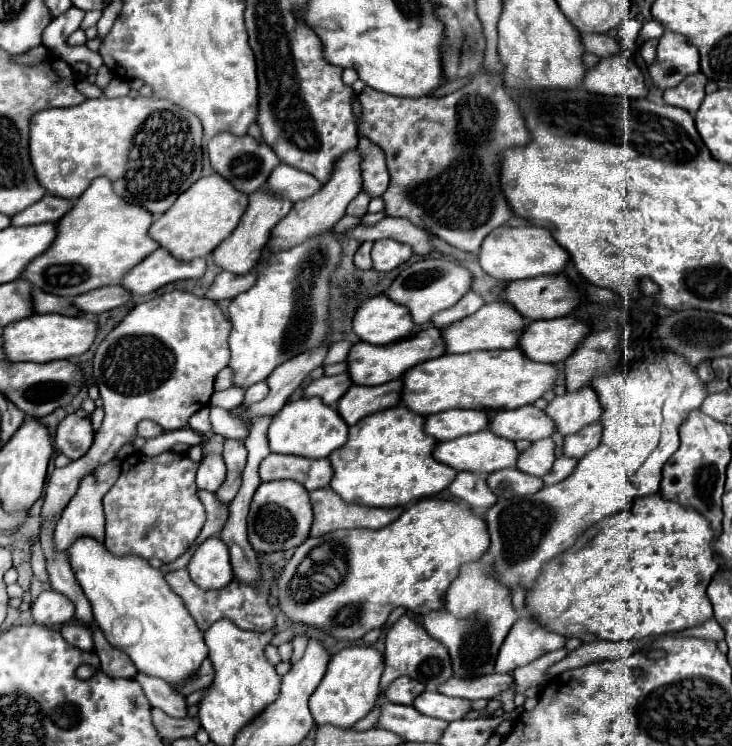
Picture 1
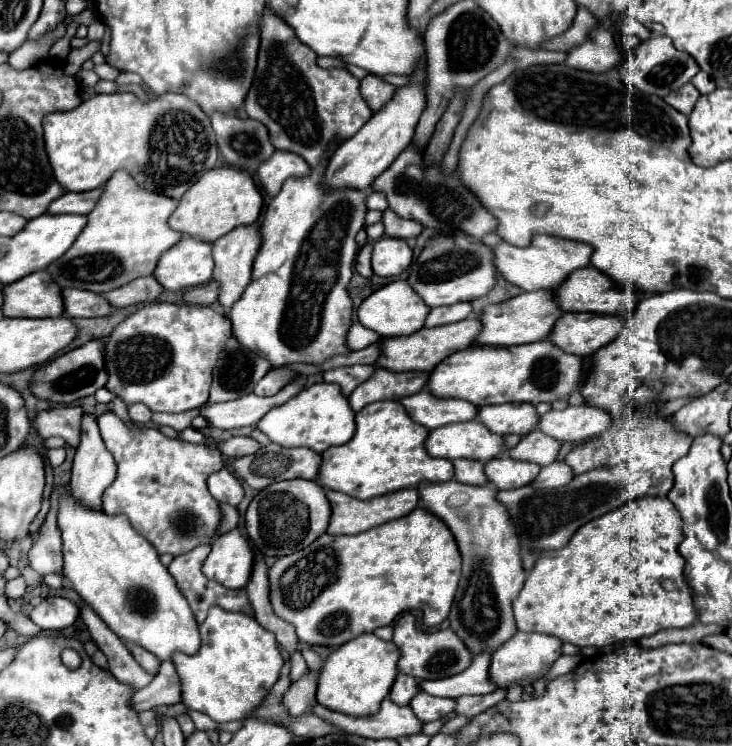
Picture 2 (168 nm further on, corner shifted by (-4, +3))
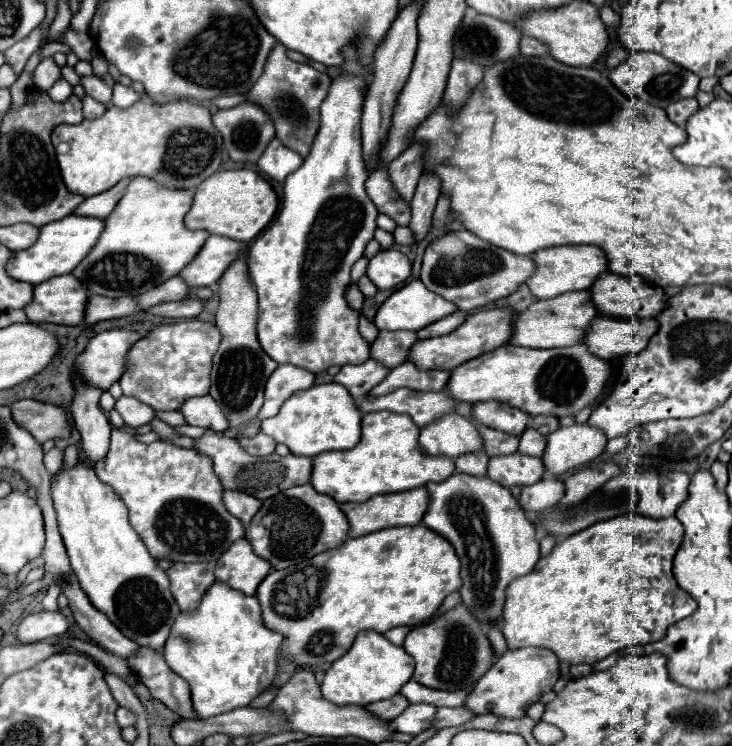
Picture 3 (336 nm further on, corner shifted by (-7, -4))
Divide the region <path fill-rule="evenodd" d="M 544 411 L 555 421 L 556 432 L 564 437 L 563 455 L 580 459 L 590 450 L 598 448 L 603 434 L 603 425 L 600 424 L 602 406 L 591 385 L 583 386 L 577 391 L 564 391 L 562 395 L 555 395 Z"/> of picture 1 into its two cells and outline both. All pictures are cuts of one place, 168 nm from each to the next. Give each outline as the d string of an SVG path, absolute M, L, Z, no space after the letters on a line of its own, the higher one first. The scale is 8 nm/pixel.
M587 385L577 391L555 395L544 411L555 421L556 432L564 437L600 421L602 406L595 390Z
M600 421L588 424L582 430L564 436L563 455L572 458L583 458L590 450L598 448L603 434L603 425Z

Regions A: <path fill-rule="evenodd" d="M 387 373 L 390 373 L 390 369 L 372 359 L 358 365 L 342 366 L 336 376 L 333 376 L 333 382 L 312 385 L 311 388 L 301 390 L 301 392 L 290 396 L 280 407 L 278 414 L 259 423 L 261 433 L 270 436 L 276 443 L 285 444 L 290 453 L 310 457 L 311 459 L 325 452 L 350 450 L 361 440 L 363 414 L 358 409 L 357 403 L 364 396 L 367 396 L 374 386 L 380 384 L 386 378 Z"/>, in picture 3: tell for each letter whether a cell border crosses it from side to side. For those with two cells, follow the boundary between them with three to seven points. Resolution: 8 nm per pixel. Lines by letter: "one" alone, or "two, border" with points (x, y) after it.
A: two, border (333, 381), (340, 383), (356, 403)

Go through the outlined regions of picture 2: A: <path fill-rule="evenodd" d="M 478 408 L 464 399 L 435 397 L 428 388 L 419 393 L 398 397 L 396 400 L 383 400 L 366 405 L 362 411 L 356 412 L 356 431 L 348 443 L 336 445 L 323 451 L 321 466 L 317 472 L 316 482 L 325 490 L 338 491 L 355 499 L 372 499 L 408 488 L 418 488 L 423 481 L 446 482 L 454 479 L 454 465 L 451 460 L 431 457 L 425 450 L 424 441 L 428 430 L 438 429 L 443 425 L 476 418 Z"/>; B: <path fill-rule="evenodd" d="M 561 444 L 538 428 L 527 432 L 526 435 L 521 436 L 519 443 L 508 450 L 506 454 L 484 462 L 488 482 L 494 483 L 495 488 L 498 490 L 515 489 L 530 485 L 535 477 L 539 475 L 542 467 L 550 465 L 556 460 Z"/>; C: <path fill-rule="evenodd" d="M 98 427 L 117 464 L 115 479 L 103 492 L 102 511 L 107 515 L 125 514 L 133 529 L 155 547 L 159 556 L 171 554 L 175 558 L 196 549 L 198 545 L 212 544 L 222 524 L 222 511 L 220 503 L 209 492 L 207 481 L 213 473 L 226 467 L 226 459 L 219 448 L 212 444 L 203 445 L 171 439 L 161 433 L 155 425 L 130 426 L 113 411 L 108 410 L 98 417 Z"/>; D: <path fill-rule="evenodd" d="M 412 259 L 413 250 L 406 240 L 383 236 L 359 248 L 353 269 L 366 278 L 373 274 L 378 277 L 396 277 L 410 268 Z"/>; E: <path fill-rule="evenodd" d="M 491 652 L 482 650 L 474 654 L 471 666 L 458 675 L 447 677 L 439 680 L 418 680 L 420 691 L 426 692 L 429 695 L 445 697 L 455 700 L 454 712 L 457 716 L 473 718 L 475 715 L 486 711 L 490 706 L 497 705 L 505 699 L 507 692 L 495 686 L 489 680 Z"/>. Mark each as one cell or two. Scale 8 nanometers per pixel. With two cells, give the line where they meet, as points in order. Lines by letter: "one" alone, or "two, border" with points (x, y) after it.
A: two, border (396, 399), (408, 416), (422, 424), (427, 430)
B: two, border (506, 454), (518, 460), (530, 460), (541, 468)
C: one
D: two, border (372, 242), (370, 264), (374, 273)
E: two, border (498, 688), (490, 692), (474, 692), (471, 695), (461, 695), (454, 699)

